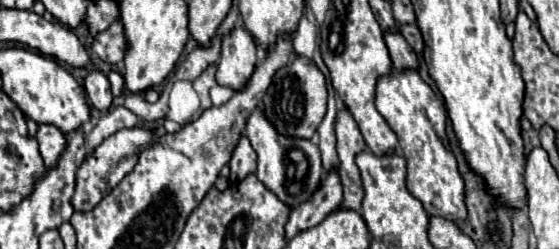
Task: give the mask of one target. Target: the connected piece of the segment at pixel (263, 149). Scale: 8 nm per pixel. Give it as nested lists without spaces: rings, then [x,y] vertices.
[[[257,106],[257,112],[249,116],[247,126],[245,126],[245,136],[251,140],[251,146],[257,152],[257,178],[269,190],[273,190],[285,204],[295,208],[297,204],[305,202],[315,192],[315,188],[321,182],[323,168],[321,168],[319,148],[311,140],[297,140],[291,136],[277,134],[273,124],[265,120],[261,106]]]

